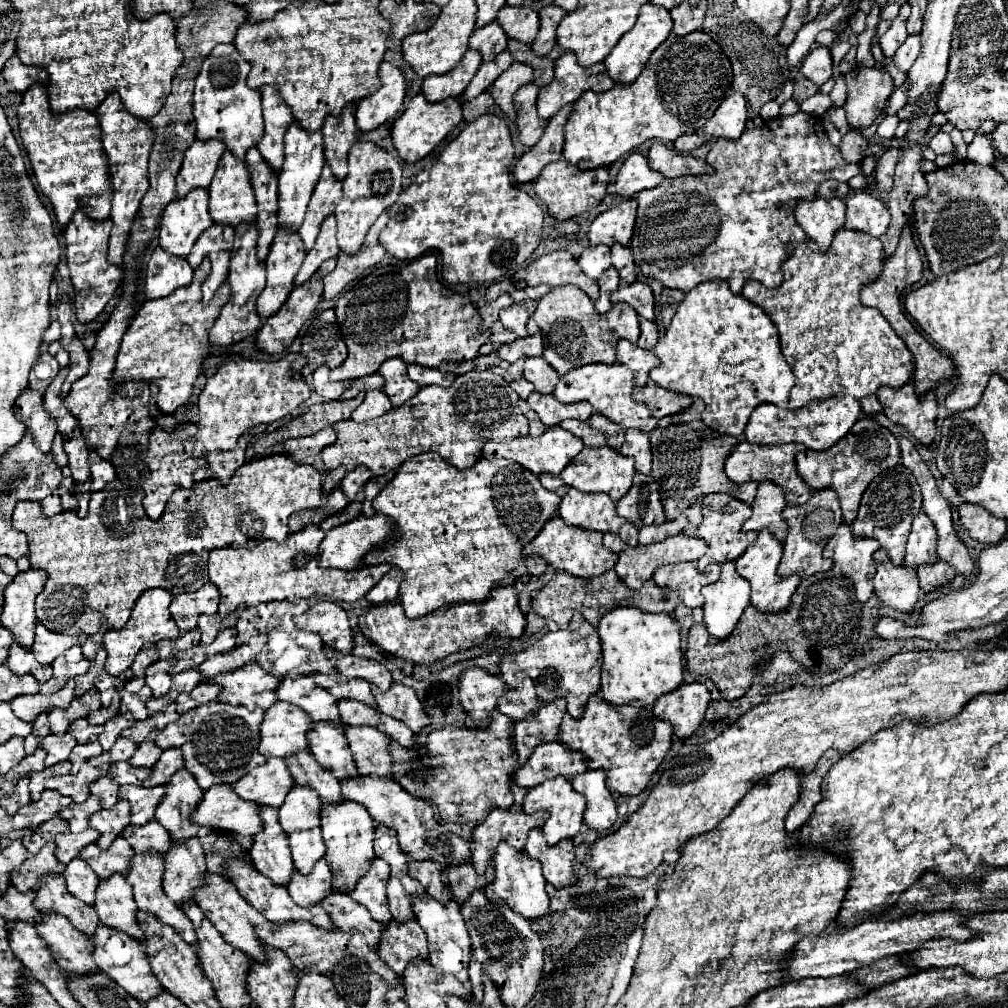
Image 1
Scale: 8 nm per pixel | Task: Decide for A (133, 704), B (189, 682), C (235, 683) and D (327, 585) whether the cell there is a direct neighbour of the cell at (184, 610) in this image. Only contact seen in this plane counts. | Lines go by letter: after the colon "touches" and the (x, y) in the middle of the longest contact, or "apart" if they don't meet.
A: apart
B: apart
C: apart
D: touches (219, 594)

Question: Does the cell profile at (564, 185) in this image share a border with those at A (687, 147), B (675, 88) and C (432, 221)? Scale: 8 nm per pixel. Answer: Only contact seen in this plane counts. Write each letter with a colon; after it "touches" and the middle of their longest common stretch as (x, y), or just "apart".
A: apart
B: touches (585, 169)
C: touches (541, 203)

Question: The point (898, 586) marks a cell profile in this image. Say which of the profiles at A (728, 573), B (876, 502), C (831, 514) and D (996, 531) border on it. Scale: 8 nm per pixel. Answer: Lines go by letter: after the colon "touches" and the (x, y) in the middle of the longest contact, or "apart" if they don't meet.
A: apart
B: touches (893, 563)
C: apart
D: apart

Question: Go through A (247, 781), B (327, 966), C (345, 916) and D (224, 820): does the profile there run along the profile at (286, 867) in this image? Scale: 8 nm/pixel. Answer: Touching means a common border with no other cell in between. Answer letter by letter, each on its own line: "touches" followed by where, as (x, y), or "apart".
A: touches (269, 805)
B: apart
C: apart
D: touches (261, 822)

